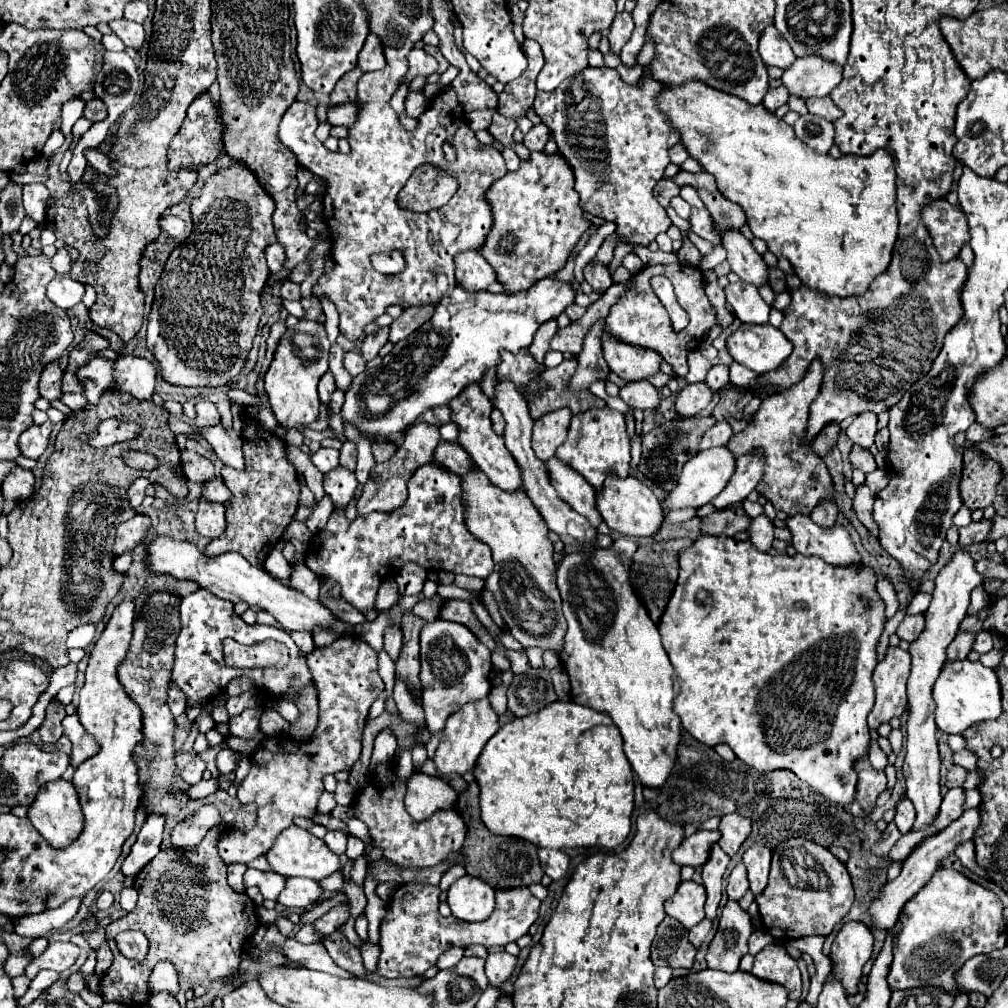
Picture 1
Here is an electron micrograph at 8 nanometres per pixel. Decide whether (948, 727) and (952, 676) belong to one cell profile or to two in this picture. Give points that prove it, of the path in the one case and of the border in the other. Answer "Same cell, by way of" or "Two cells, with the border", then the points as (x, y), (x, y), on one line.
Same cell, by way of (951, 717), (954, 684)

